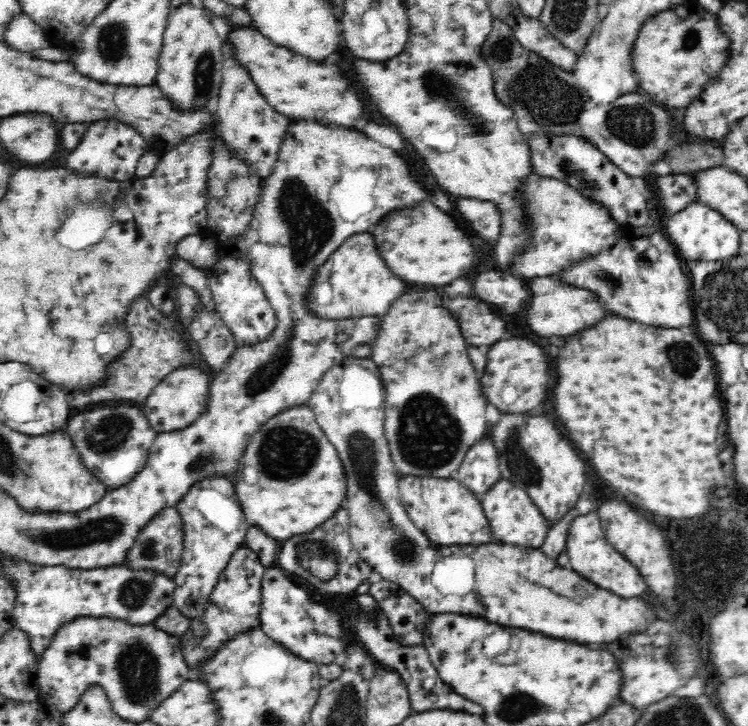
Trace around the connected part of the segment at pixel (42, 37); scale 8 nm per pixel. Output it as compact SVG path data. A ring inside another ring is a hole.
M25 13L16 16L6 30L6 43L22 52L34 52L46 48L54 40Z

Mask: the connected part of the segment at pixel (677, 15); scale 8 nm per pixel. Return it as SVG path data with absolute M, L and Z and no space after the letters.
M693 2L664 10L642 28L632 52L632 64L640 91L668 108L687 107L720 76L732 52L732 41L720 27L718 14Z

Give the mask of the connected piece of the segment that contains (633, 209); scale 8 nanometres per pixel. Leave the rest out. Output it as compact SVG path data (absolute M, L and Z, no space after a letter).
M538 131L528 134L528 144L532 151L534 172L543 177L558 177L570 183L586 197L592 197L604 203L610 215L621 225L630 228L651 224L647 195L637 180L628 176L610 157L602 153L592 141L574 134L556 135L550 131Z

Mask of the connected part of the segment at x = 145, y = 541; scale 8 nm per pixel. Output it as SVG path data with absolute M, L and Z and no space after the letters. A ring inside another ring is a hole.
M176 507L164 508L158 516L154 516L154 520L150 520L138 540L134 543L134 546L128 556L126 556L125 564L129 568L135 570L146 570L146 568L153 568L157 572L163 574L169 574L174 577L178 568L180 567L181 556L183 553L184 543L184 523L182 523L182 515Z

